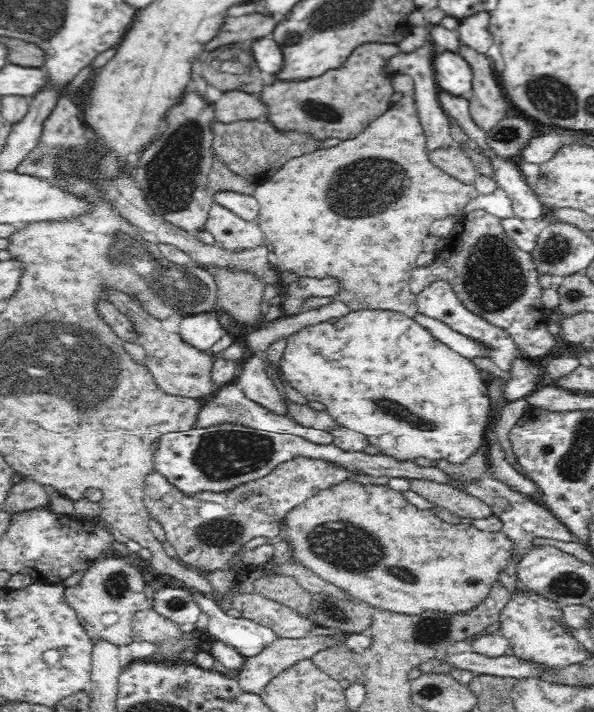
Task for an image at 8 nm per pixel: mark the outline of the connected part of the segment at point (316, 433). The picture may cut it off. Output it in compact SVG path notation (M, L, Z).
M234 382L220 387L212 394L210 399L203 401L201 412L198 413L197 421L194 422L192 427L198 429L199 427L218 426L221 423L233 423L238 426L247 426L254 430L293 434L313 443L321 443L322 445L333 442L333 435L329 431L302 426L287 415L283 417L281 414L274 414L271 410L251 401Z

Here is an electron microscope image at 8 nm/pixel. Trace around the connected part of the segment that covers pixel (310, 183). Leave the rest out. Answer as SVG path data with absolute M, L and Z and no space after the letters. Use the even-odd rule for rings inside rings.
M397 74L392 77L391 83L394 91L402 93L404 100L376 118L356 138L291 158L280 170L256 186L253 197L260 205L258 228L265 234L266 242L274 246L276 269L280 273L319 279L336 277L340 285L337 300L348 305L351 311L391 310L413 318L418 313L417 295L411 292L409 282L413 270L418 267L416 259L423 252L422 243L430 234L430 225L434 220L456 214L478 193L473 185L460 183L446 175L430 160L414 79L406 74Z

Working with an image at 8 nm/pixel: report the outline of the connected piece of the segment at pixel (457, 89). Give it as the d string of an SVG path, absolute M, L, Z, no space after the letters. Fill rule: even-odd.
M435 52L433 68L438 90L449 96L468 97L473 88L472 66L458 52Z

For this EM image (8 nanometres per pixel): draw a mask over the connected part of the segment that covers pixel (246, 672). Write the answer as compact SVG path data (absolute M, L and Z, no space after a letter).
M346 634L341 635L308 635L304 638L284 638L276 639L269 644L264 650L261 650L254 658L246 659L244 667L239 671L236 677L241 689L249 692L260 694L262 689L278 674L290 668L291 665L297 664L301 659L312 659L317 652L334 645L340 645L340 640L344 640Z

